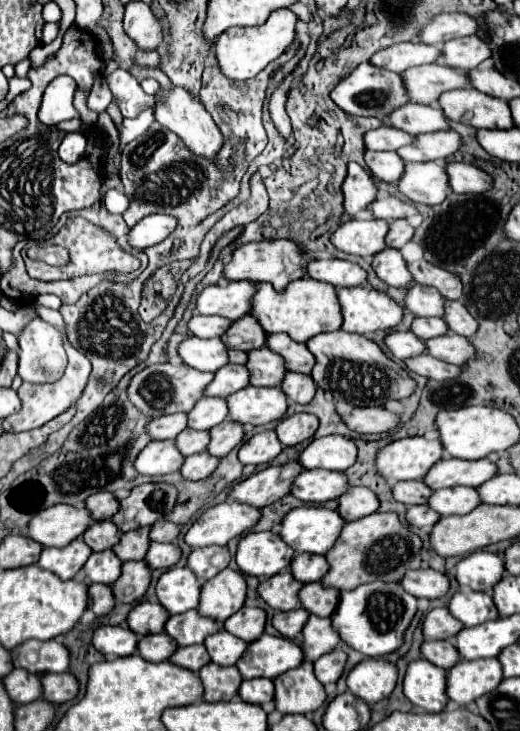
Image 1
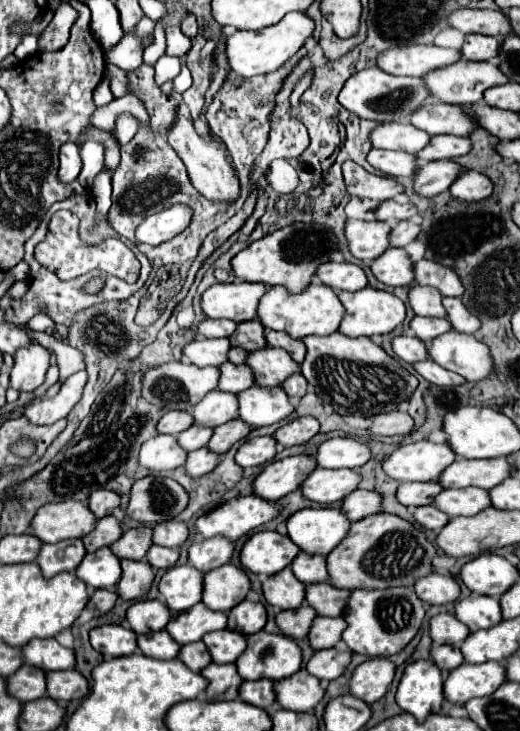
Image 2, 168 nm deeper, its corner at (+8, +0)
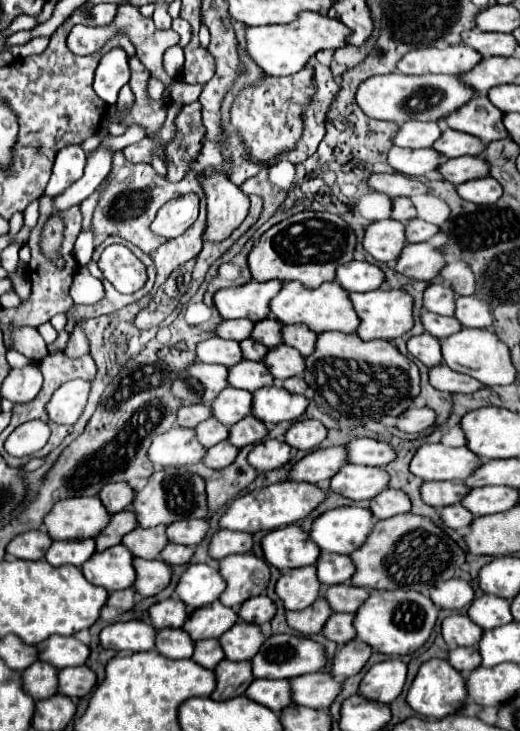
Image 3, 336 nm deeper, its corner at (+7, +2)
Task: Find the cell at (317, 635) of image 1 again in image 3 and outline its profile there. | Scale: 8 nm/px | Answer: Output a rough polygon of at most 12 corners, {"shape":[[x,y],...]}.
{"shape":[[331,614],[323,636],[335,644],[355,638],[353,614]]}

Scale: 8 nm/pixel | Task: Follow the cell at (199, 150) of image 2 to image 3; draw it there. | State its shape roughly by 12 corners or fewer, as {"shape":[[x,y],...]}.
{"shape":[[225,172],[197,174],[207,196],[205,240],[219,242],[249,212]]}

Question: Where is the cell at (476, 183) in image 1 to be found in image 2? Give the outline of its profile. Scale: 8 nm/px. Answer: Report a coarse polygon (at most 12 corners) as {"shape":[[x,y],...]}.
{"shape":[[462,172],[450,192],[464,202],[478,202],[492,194],[488,176]]}

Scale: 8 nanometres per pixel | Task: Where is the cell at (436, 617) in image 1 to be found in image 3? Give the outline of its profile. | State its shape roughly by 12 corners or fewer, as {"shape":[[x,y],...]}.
{"shape":[[463,614],[441,624],[449,648],[475,646],[483,630]]}

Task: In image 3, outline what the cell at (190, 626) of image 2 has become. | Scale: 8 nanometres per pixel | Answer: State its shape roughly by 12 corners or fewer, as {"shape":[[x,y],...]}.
{"shape":[[215,600],[191,612],[183,630],[191,640],[219,638],[237,612]]}

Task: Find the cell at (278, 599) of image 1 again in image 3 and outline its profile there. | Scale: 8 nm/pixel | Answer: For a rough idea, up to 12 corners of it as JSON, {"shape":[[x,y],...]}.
{"shape":[[315,566],[287,570],[275,584],[285,610],[319,596]]}

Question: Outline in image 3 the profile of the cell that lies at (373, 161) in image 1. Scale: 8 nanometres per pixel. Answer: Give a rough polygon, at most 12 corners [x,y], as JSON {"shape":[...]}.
{"shape":[[389,150],[389,166],[405,176],[425,176],[441,164],[435,150]]}

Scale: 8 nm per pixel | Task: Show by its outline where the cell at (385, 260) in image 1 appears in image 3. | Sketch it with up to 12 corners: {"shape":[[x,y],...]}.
{"shape":[[425,242],[407,244],[393,270],[431,282],[445,258]]}

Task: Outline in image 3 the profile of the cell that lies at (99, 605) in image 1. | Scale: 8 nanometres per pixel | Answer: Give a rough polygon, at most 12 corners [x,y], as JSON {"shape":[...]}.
{"shape":[[133,588],[109,594],[107,606],[119,612],[131,610],[135,604]]}

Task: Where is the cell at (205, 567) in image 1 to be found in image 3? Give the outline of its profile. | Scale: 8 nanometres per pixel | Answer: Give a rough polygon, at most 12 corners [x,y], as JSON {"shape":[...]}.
{"shape":[[219,530],[207,554],[221,560],[229,554],[249,552],[251,534]]}

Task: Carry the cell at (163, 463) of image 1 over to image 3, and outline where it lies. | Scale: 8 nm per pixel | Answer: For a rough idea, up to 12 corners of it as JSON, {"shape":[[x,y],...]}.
{"shape":[[173,426],[151,442],[157,466],[197,464],[195,430]]}

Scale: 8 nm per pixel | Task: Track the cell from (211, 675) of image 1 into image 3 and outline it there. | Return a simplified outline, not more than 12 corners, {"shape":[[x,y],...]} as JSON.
{"shape":[[221,660],[213,700],[243,696],[253,680],[249,662]]}

